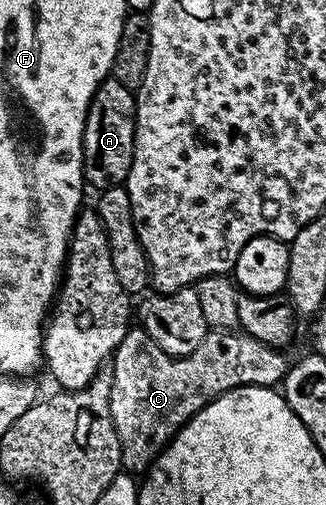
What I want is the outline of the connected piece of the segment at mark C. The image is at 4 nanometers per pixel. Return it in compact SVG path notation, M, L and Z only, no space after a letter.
M138 325L128 327L121 345L117 345L113 362L110 364L113 373L113 389L109 409L113 417L113 425L117 429L117 437L121 441L122 470L127 473L146 472L155 459L171 442L183 426L190 421L205 405L209 405L217 397L238 387L275 387L282 384L287 375L289 359L282 355L278 346L262 343L252 335L239 331L208 330L205 341L193 349L188 355L170 355L165 353Z

